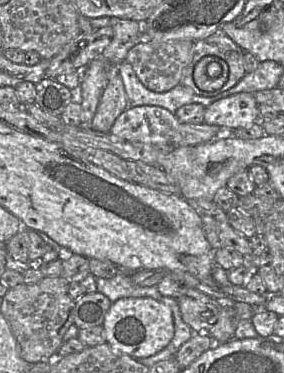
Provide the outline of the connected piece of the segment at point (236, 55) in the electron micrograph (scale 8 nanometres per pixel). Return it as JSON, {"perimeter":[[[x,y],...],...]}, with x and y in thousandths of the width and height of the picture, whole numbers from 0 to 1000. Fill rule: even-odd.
{"perimeter":[[[782,78],[761,80],[725,102],[683,113],[630,225],[669,233],[690,252],[746,257],[827,231],[866,198],[859,177],[859,134],[831,118]],[[718,150],[768,150],[796,164],[806,180],[803,212],[764,244],[708,241],[683,217],[680,196],[690,172]]]}

